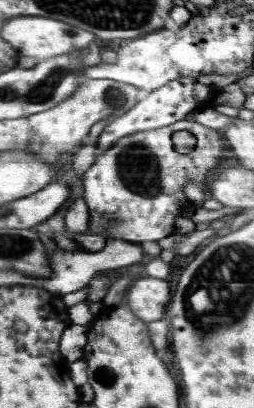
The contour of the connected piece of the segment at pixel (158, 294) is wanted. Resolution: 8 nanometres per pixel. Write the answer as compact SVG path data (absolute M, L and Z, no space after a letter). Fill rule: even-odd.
M144 276L131 287L128 305L145 323L162 319L170 302L170 287L166 279Z

